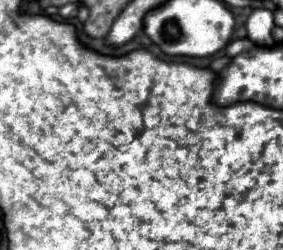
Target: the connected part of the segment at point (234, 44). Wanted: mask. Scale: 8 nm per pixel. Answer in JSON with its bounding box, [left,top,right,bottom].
[225,38,254,57]

